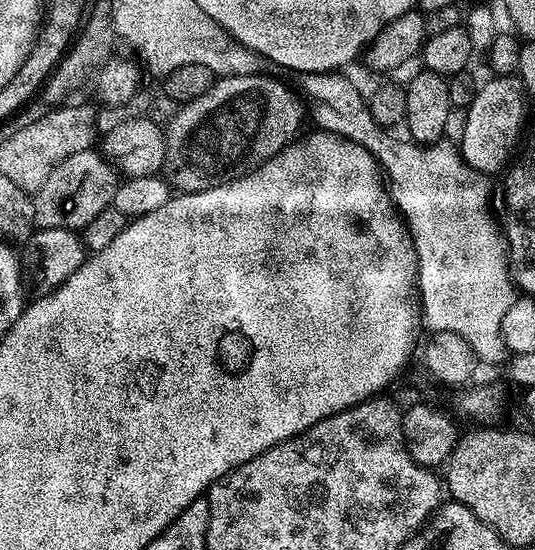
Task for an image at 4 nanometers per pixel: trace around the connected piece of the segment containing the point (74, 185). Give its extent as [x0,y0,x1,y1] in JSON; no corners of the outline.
[32,151,118,230]

